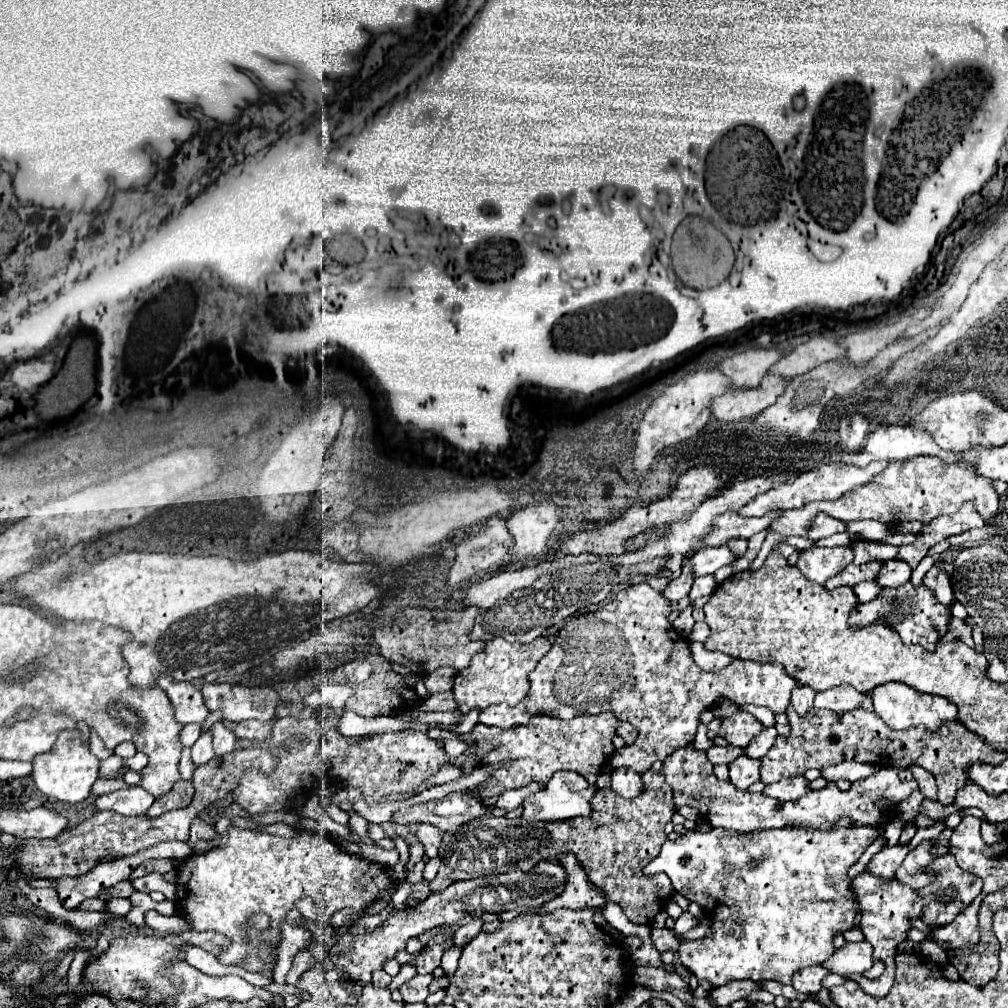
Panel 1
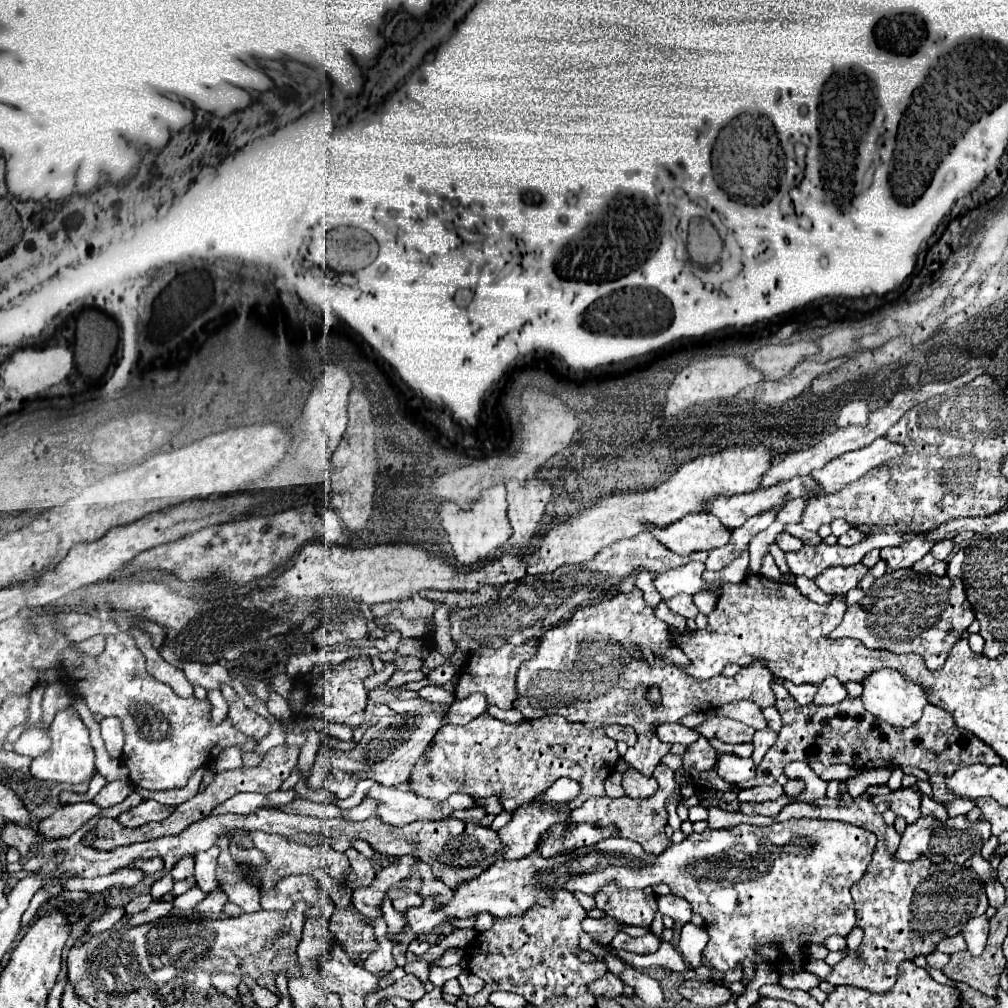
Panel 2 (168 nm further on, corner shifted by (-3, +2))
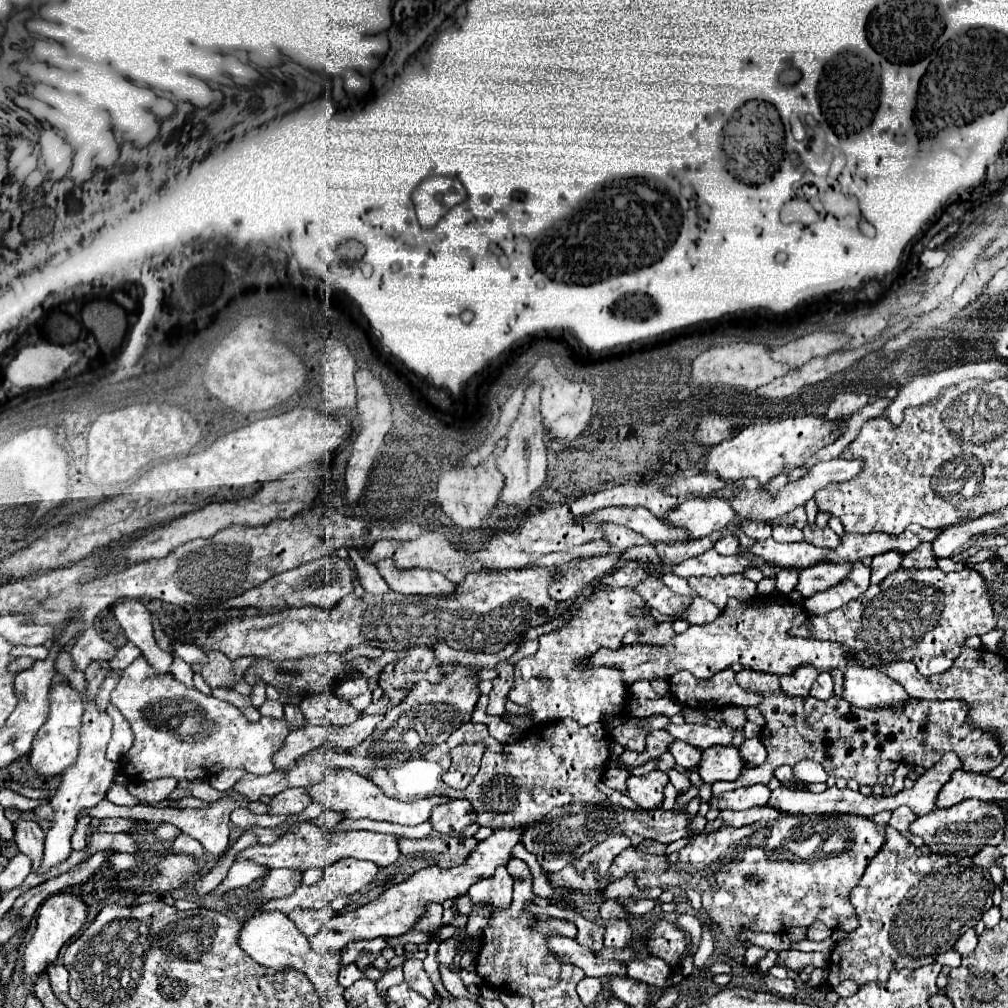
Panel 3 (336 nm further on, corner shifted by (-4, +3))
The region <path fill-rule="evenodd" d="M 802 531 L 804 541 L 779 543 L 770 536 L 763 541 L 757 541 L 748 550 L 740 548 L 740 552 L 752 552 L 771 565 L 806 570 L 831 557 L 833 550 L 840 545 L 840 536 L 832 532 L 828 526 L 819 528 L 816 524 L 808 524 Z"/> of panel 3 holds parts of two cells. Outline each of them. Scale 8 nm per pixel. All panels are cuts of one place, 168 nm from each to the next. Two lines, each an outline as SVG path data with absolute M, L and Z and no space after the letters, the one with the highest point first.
M808 524L802 531L805 536L804 541L812 545L830 547L831 550L840 545L840 536L832 532L828 526L819 528L816 524Z
M773 537L754 543L748 550L740 548L740 552L752 552L771 565L779 565L782 568L798 568L806 570L815 564L824 562L833 555L830 547L815 546L812 543L799 541L798 543L779 543Z

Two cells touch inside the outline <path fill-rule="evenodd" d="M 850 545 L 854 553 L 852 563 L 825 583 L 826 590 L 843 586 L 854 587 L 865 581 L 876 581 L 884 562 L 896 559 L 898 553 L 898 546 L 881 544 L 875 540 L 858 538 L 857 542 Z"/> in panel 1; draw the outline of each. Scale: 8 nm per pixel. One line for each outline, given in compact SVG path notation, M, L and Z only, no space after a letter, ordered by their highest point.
M858 538L857 542L850 543L854 558L852 563L855 565L865 564L871 561L882 561L896 559L898 546L891 544L881 544L875 540L865 540Z
M871 561L860 565L850 563L845 566L845 569L840 574L830 578L824 587L826 590L834 590L843 586L854 587L865 581L876 581L880 571L883 569L883 564L882 561Z

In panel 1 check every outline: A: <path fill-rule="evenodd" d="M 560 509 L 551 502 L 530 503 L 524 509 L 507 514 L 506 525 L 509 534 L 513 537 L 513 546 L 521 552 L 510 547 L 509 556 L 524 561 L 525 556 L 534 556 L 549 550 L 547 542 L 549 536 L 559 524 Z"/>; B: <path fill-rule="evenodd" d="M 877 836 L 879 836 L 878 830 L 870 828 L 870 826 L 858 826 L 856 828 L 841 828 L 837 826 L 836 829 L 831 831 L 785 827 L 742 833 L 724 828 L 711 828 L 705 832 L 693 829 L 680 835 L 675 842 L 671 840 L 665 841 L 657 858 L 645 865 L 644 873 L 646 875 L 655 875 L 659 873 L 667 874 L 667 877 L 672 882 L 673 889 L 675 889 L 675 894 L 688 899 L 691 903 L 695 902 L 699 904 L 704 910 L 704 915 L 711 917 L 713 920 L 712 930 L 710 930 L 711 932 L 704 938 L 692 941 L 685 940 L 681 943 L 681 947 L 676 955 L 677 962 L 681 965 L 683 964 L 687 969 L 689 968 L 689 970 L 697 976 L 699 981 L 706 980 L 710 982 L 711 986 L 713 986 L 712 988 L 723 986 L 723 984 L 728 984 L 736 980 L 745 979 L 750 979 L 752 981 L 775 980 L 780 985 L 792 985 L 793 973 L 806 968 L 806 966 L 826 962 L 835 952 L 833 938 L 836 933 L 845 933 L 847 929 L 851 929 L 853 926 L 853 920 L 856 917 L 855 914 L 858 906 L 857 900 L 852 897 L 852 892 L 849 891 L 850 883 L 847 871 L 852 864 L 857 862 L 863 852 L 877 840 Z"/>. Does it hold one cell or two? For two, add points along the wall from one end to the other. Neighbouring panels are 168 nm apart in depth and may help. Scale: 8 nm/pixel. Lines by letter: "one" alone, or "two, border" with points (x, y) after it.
A: one
B: one

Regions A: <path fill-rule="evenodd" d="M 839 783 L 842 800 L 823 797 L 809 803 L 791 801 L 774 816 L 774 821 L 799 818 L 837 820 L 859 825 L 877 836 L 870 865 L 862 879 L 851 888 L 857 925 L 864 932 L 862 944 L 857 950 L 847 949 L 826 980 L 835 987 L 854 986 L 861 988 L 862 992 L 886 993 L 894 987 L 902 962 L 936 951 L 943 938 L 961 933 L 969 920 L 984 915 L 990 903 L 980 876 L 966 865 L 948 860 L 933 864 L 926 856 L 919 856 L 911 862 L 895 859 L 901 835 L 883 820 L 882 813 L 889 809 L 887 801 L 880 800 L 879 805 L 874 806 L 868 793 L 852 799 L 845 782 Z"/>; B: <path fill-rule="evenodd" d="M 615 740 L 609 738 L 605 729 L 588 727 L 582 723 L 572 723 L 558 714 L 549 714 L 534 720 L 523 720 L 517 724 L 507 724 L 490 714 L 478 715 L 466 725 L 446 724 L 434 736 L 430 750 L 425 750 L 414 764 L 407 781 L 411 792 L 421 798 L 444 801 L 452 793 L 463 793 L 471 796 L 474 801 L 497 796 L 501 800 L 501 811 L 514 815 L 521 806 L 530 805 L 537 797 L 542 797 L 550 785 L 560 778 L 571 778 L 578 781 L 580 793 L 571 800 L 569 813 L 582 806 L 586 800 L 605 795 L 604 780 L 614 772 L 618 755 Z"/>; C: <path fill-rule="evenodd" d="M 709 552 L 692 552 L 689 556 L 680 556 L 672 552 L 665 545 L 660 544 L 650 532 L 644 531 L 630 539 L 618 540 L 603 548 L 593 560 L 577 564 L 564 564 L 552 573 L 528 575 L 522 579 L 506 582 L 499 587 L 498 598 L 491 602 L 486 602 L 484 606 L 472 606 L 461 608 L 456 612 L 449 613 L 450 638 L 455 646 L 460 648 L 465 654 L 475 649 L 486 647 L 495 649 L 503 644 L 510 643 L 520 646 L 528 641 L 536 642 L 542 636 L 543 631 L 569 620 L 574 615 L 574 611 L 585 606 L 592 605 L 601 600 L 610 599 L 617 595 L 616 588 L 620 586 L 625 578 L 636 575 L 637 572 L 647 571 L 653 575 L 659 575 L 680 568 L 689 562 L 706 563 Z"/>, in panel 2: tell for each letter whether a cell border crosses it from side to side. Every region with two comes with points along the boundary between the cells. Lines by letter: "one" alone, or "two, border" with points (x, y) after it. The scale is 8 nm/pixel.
A: one
B: one
C: one

